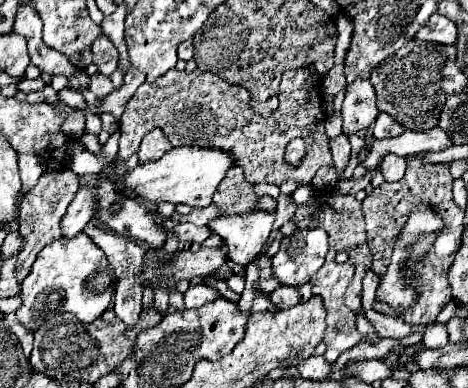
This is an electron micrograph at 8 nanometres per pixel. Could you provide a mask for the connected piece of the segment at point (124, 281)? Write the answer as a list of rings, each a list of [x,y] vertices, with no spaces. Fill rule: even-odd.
[[[89,223],[85,229],[83,229],[97,247],[103,249],[103,253],[107,255],[107,261],[109,265],[115,269],[115,275],[117,275],[117,289],[115,289],[115,301],[113,301],[113,311],[115,315],[127,325],[135,325],[141,317],[141,295],[143,295],[143,287],[141,287],[141,279],[139,279],[139,273],[141,273],[141,267],[143,267],[143,255],[145,255],[145,249],[137,243],[133,243],[131,239],[125,239],[125,237],[119,237],[111,231],[103,231],[99,227],[95,227],[95,223]]]

